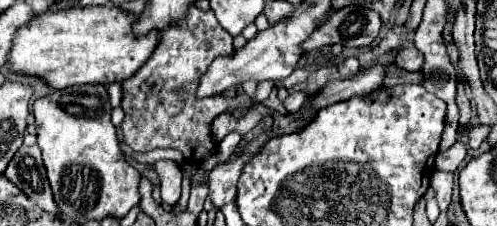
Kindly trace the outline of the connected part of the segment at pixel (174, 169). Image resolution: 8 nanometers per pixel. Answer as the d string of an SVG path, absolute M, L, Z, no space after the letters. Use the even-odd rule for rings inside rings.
M156 161L152 169L158 173L162 181L162 201L166 205L174 205L180 199L182 185L182 169L176 161Z

